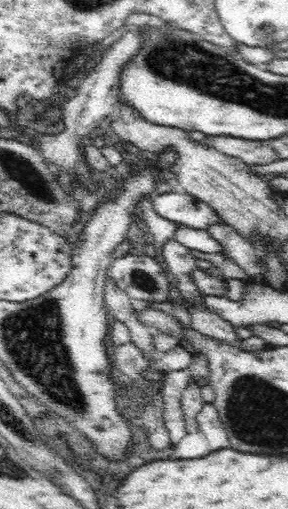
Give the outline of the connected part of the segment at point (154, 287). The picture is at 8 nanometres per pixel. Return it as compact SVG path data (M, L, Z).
M126 253L122 257L116 257L112 259L112 265L107 271L107 277L109 280L116 282L121 290L126 292L126 295L130 297L136 304L145 303L166 303L170 299L170 284L162 266L155 258L150 256L132 256L132 254Z

